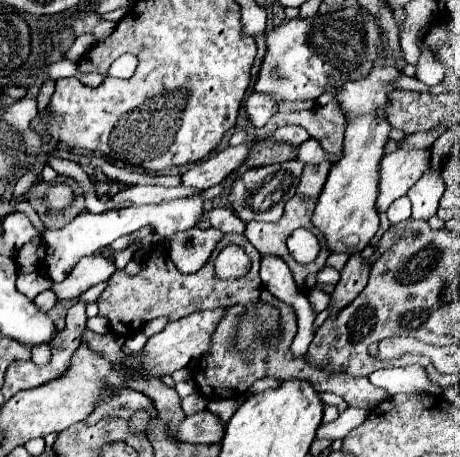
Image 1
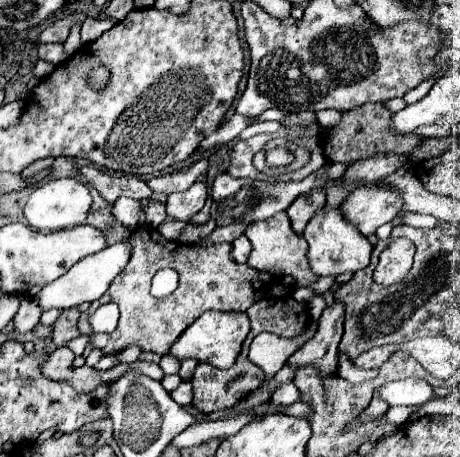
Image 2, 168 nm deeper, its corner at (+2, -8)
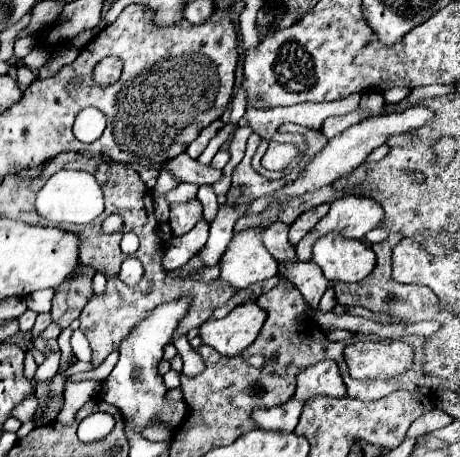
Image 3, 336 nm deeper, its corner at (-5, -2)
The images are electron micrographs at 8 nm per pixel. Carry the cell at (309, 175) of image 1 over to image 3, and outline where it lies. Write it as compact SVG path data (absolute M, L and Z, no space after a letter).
M321 204L321 206L317 206L317 208L313 208L313 210L301 214L301 216L291 224L291 228L289 228L289 242L291 242L291 246L297 246L297 242L327 214L327 210L329 210L329 204Z

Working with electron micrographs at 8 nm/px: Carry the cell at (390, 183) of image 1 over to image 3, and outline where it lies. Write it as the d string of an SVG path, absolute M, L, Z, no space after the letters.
M345 196L331 202L329 212L317 222L313 232L317 232L317 238L335 232L345 238L361 240L367 232L377 228L381 220L383 208L375 200Z

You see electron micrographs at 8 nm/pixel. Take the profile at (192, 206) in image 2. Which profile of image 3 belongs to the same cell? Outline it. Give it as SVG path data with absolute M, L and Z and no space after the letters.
M197 198L187 202L187 204L171 206L171 216L169 216L171 234L173 236L187 234L201 216L203 216L203 208L201 208L201 202Z

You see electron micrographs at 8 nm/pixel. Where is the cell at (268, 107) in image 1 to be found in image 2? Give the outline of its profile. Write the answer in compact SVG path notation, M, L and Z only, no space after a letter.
M238 112L230 118L230 120L226 120L224 122L224 126L220 128L220 130L216 130L216 134L210 134L208 138L204 138L204 142L200 144L200 148L204 148L204 150L208 150L208 148L214 148L214 146L218 146L218 144L226 144L226 142L232 142L232 140L236 140L238 136L240 136L240 132L244 130L244 128L248 128L250 124L252 124L254 120L250 120L250 118L246 118L246 116L240 116Z

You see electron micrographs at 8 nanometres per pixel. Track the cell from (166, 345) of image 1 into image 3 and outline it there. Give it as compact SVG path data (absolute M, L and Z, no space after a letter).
M245 302L221 320L203 322L201 324L203 344L215 348L223 356L235 356L243 352L259 336L265 318L267 312L261 310L257 302Z

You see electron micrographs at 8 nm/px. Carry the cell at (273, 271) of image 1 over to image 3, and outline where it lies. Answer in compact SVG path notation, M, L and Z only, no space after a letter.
M183 296L183 298L175 298L171 302L165 302L161 306L157 306L147 318L143 318L133 330L131 334L121 342L119 346L119 362L113 368L113 372L109 374L109 378L103 382L103 390L101 396L105 402L117 406L129 420L135 422L135 430L141 432L153 418L161 418L163 422L169 422L171 428L177 428L185 416L187 416L187 404L181 402L169 402L165 398L165 384L161 374L157 372L157 364L163 358L163 348L171 342L173 332L177 330L179 322L185 318L187 310L191 306L191 298Z

